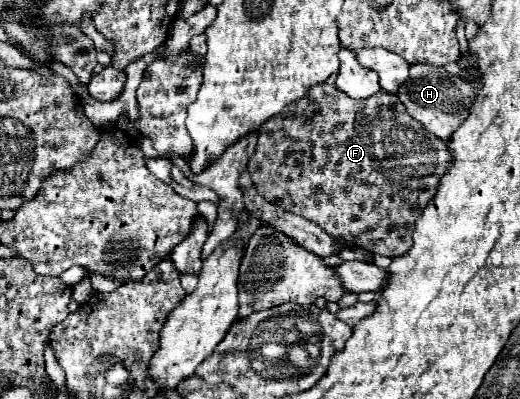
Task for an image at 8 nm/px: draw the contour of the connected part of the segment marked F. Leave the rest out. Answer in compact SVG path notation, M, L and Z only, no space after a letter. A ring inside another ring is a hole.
M316 84L306 96L302 96L302 100L296 100L294 104L290 104L290 108L286 108L286 112L280 112L278 116L272 116L270 120L266 120L266 124L262 124L260 130L264 130L266 134L260 134L256 152L250 156L250 162L248 162L248 172L250 172L252 182L254 182L260 196L264 196L270 204L280 206L282 210L290 210L290 212L296 212L298 216L306 216L308 220L314 220L316 224L320 224L324 228L324 232L338 236L338 240L342 240L350 248L358 246L366 252L384 254L384 256L390 256L390 258L404 256L408 252L408 248L412 244L414 222L420 216L420 210L432 200L432 194L436 194L438 182L446 174L448 164L450 164L450 154L452 154L450 148L448 148L448 142L436 138L422 124L418 124L418 120L412 120L412 116L406 112L406 106L398 100L396 94L378 92L370 98L354 100L354 98L346 96L342 90L328 86L328 84ZM420 178L432 178L432 180L430 180L430 184L420 186Z

